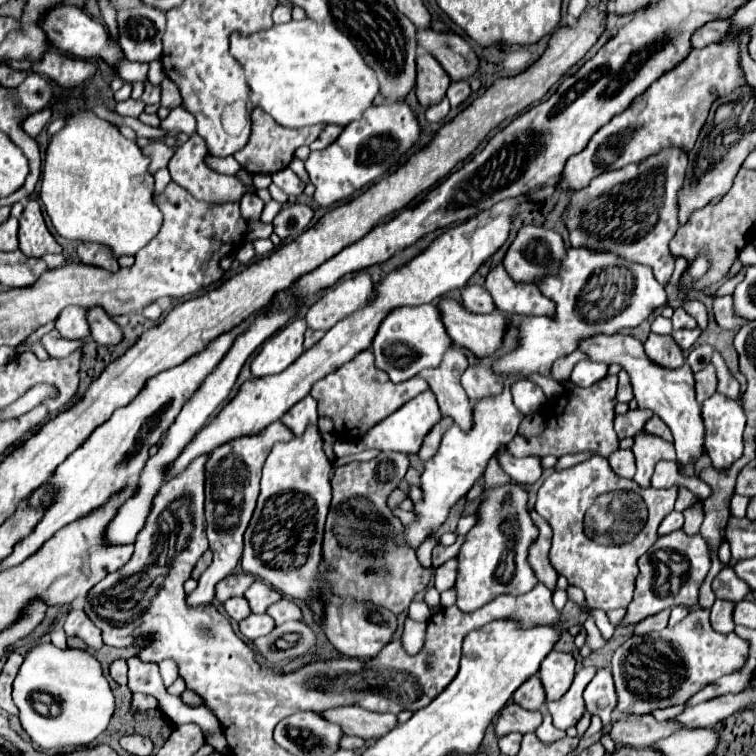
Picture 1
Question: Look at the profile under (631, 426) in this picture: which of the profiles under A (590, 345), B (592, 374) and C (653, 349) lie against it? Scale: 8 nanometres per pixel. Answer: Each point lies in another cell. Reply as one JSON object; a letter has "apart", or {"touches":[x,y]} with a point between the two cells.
{"A":{"touches":[647,409]},"B":"apart","C":"apart"}

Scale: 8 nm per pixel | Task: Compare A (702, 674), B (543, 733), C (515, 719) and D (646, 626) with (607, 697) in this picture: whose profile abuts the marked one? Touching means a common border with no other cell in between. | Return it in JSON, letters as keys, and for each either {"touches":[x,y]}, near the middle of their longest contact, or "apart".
{"A":{"touches":[614,686]},"B":"apart","C":"apart","D":"apart"}

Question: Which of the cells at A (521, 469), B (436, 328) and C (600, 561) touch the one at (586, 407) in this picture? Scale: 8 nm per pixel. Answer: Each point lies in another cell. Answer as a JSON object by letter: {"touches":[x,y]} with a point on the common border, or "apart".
{"A":{"touches":[519,456]},"B":"apart","C":{"touches":[602,455]}}

